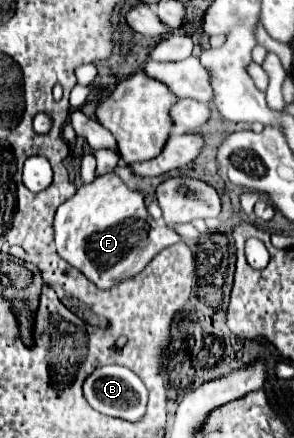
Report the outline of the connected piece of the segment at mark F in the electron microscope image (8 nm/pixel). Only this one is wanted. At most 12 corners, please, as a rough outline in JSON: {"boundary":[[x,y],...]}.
{"boundary":[[115,173],[57,209],[57,253],[99,289],[181,241]]}

